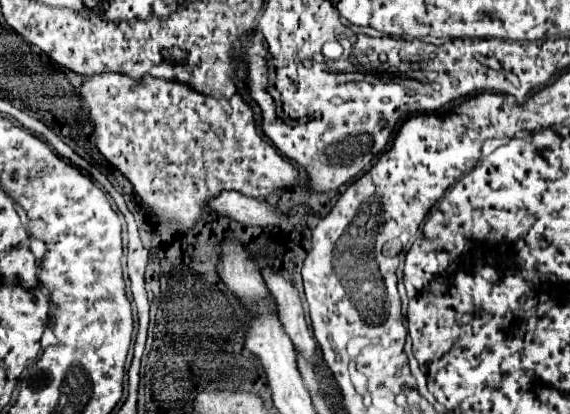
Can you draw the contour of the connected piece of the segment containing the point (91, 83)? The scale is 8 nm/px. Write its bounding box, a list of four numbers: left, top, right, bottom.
[81,72,299,234]

